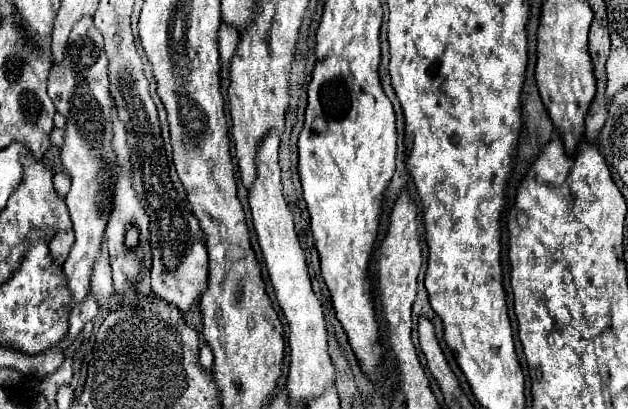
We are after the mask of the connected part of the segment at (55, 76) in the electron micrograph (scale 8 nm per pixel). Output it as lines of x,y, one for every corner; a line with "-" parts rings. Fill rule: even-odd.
80,18
66,42
64,60
56,62
48,76
48,94
58,112
66,116
64,144
60,148
62,166
66,168
72,186
66,196
66,206
74,224
76,242
68,260
62,266
66,286
72,294
70,306
80,304
90,292
90,278
94,262
102,252
104,228
112,212
114,186
120,174
118,158
112,150
112,96
108,90
108,70
102,34
96,30
92,18

